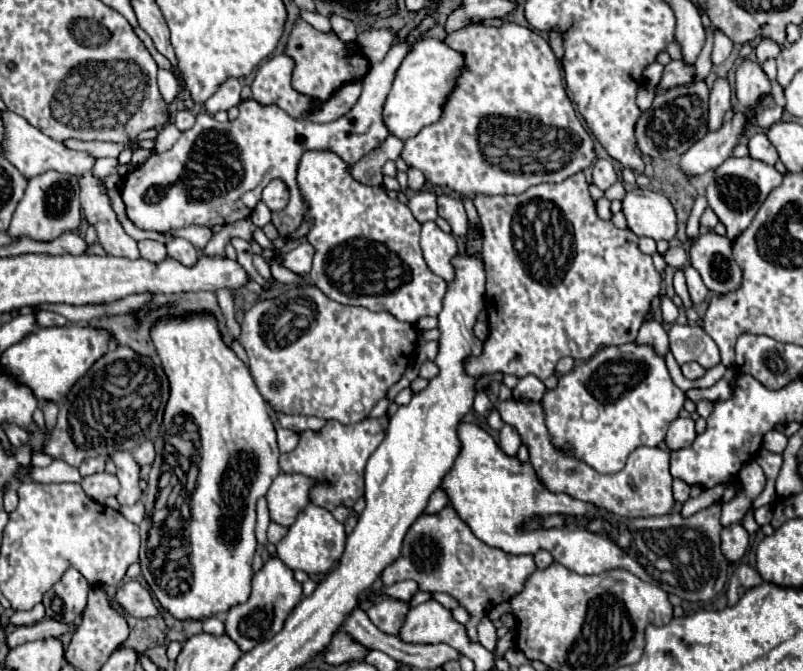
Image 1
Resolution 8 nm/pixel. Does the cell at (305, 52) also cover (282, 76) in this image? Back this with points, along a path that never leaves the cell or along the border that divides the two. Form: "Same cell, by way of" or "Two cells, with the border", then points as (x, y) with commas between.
Two cells, with the border (286, 54), (290, 56), (290, 58), (293, 58), (295, 62), (294, 73), (292, 76), (292, 86), (299, 93), (307, 94), (308, 96), (317, 98)

